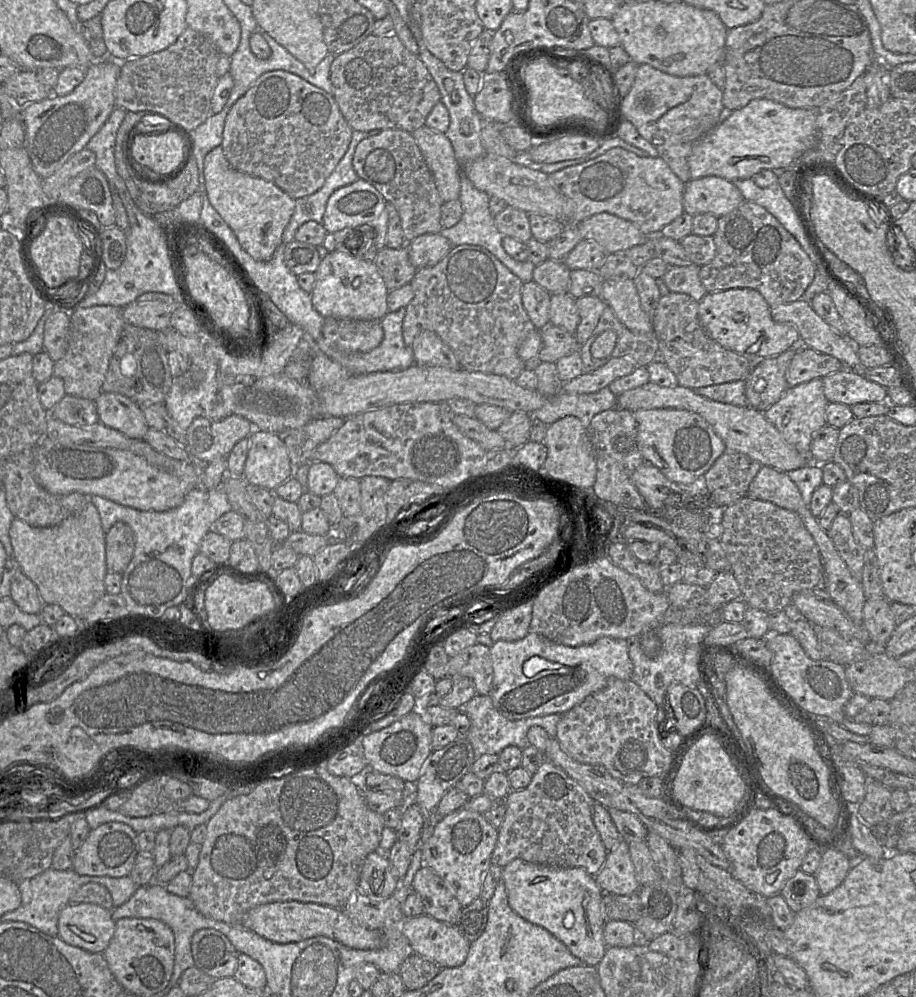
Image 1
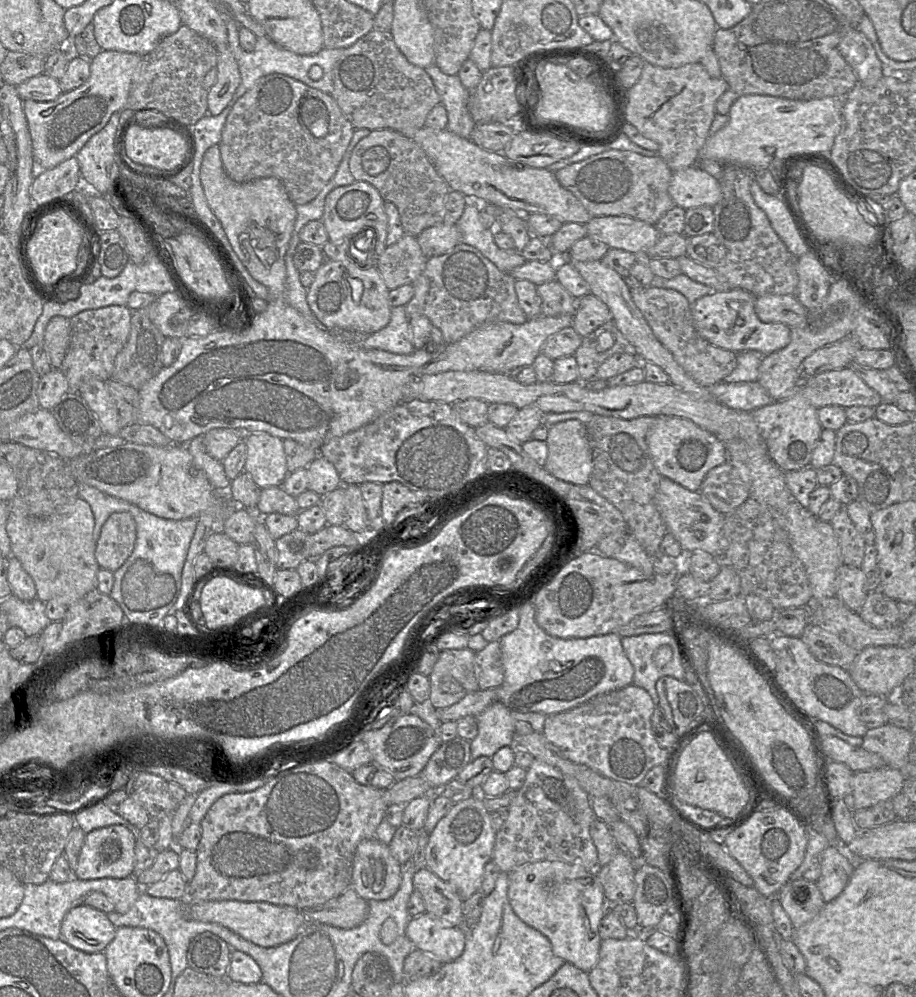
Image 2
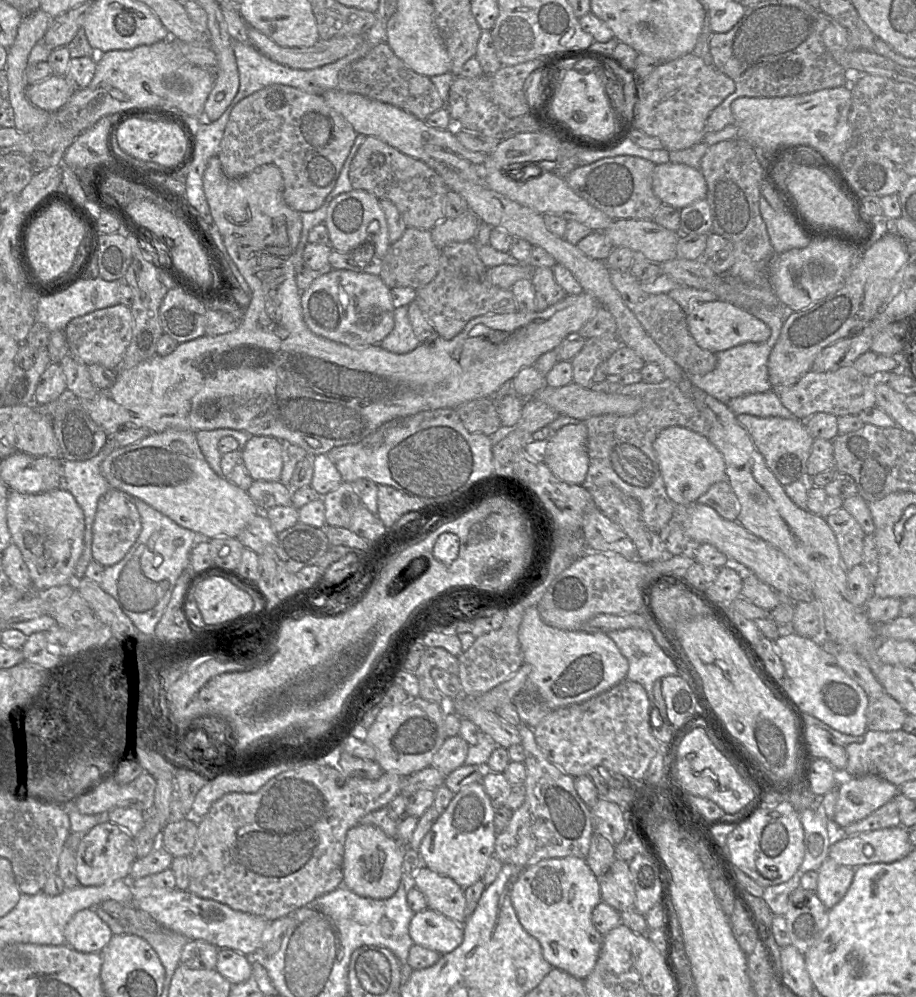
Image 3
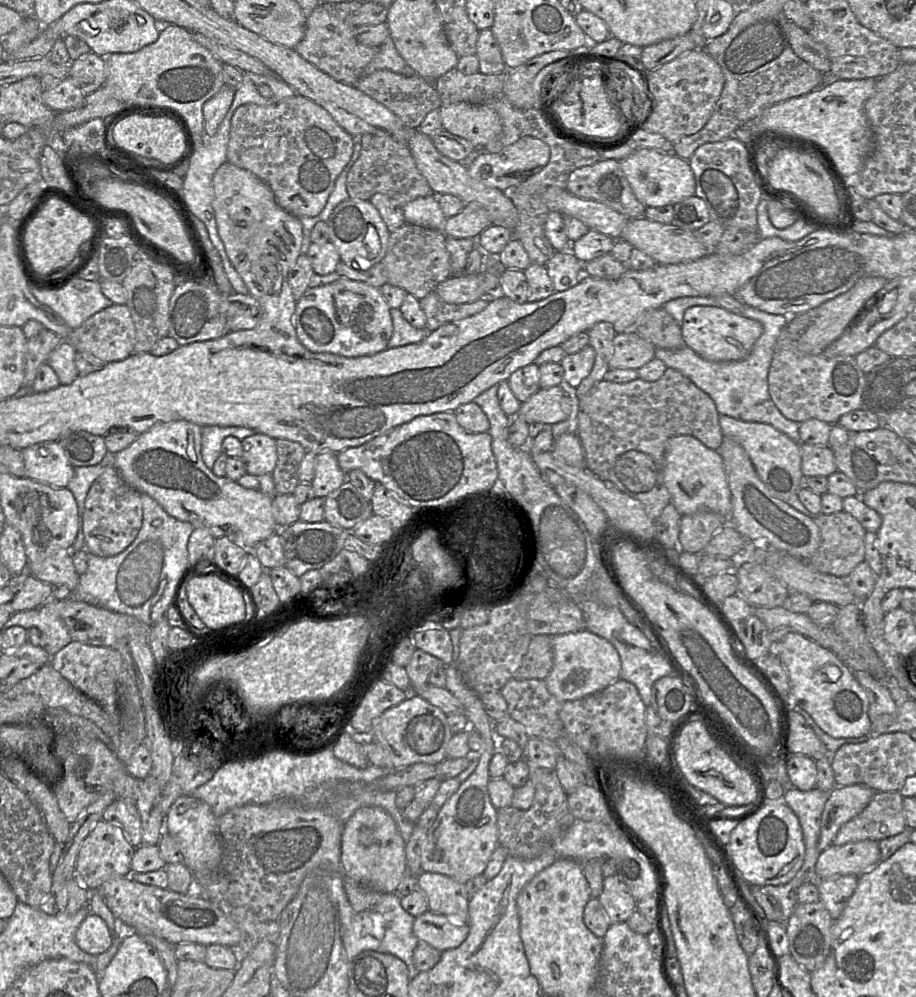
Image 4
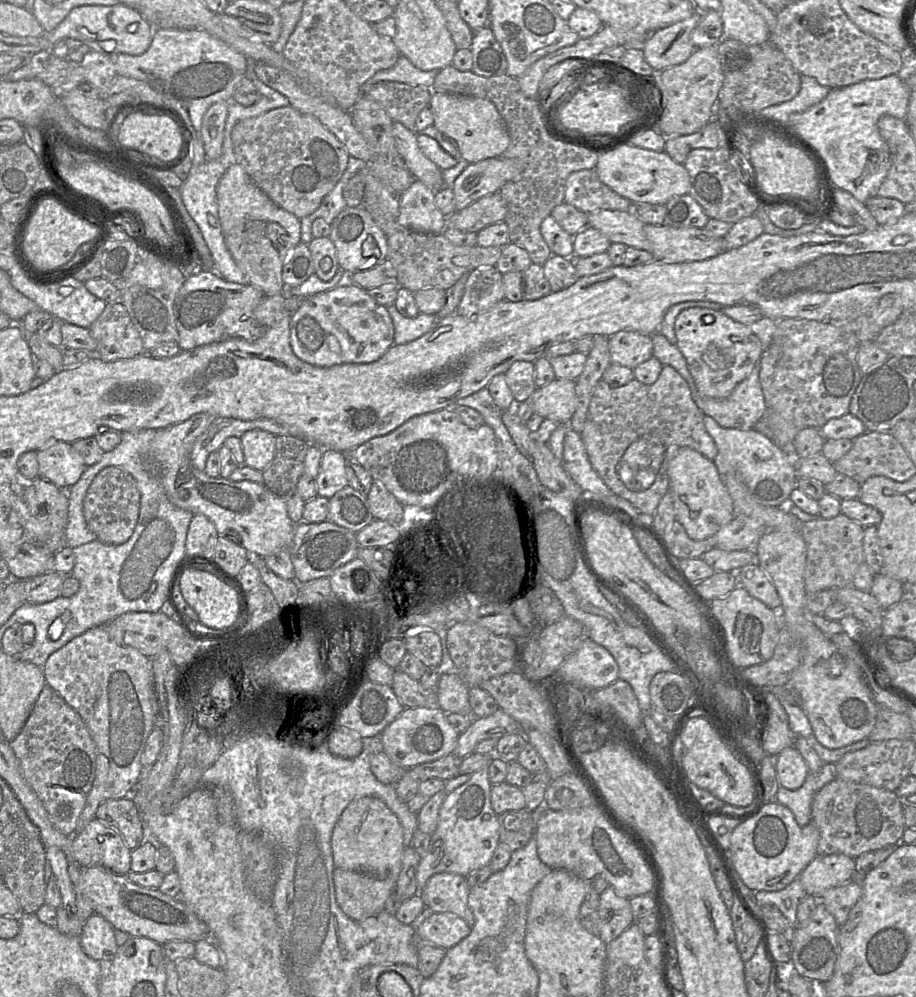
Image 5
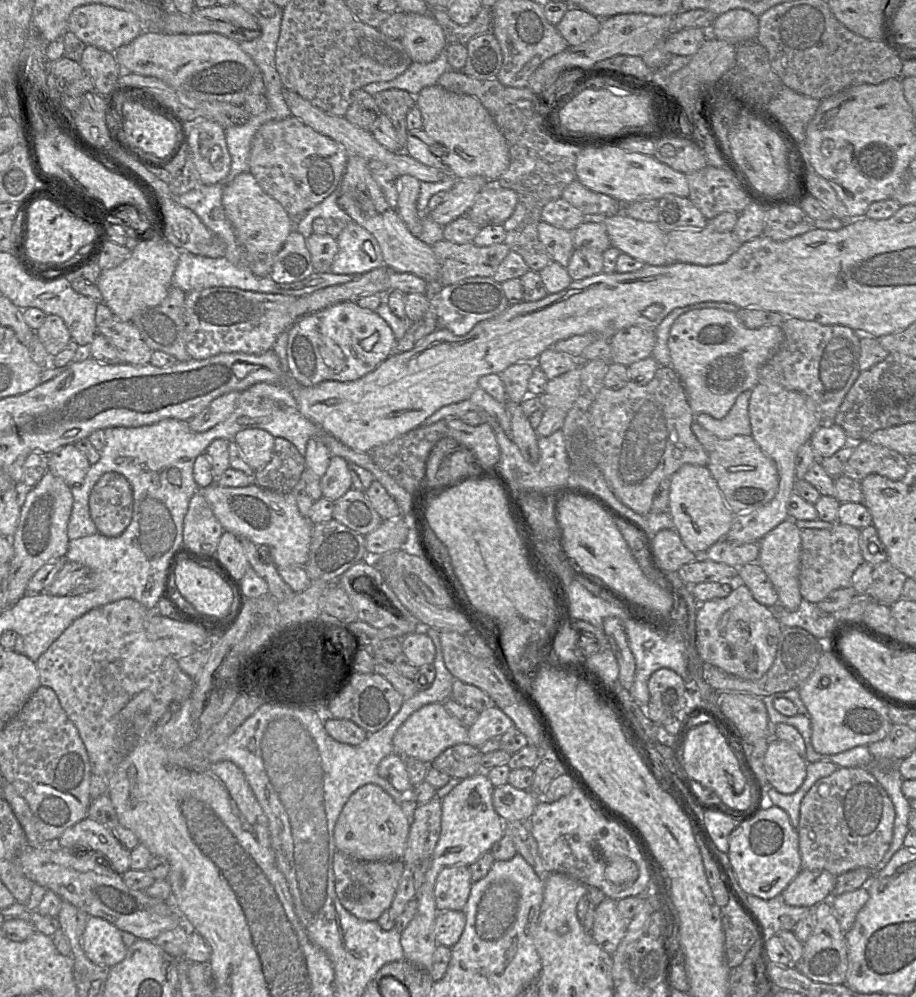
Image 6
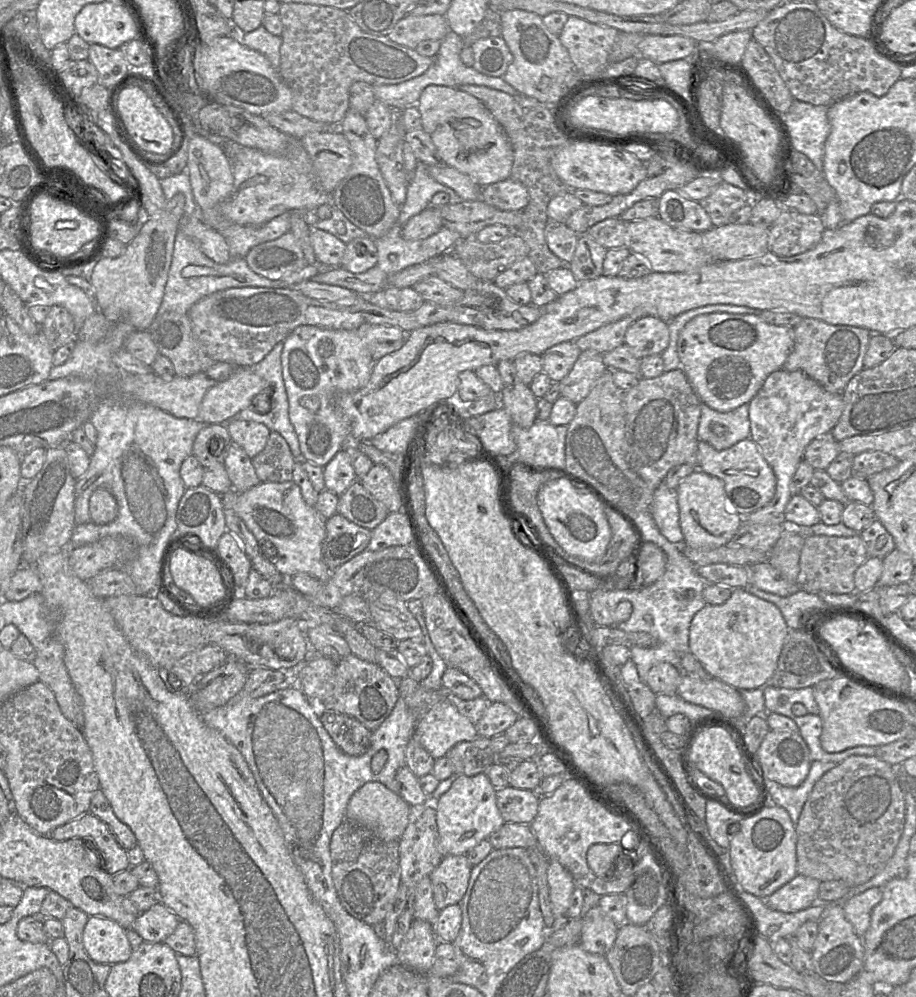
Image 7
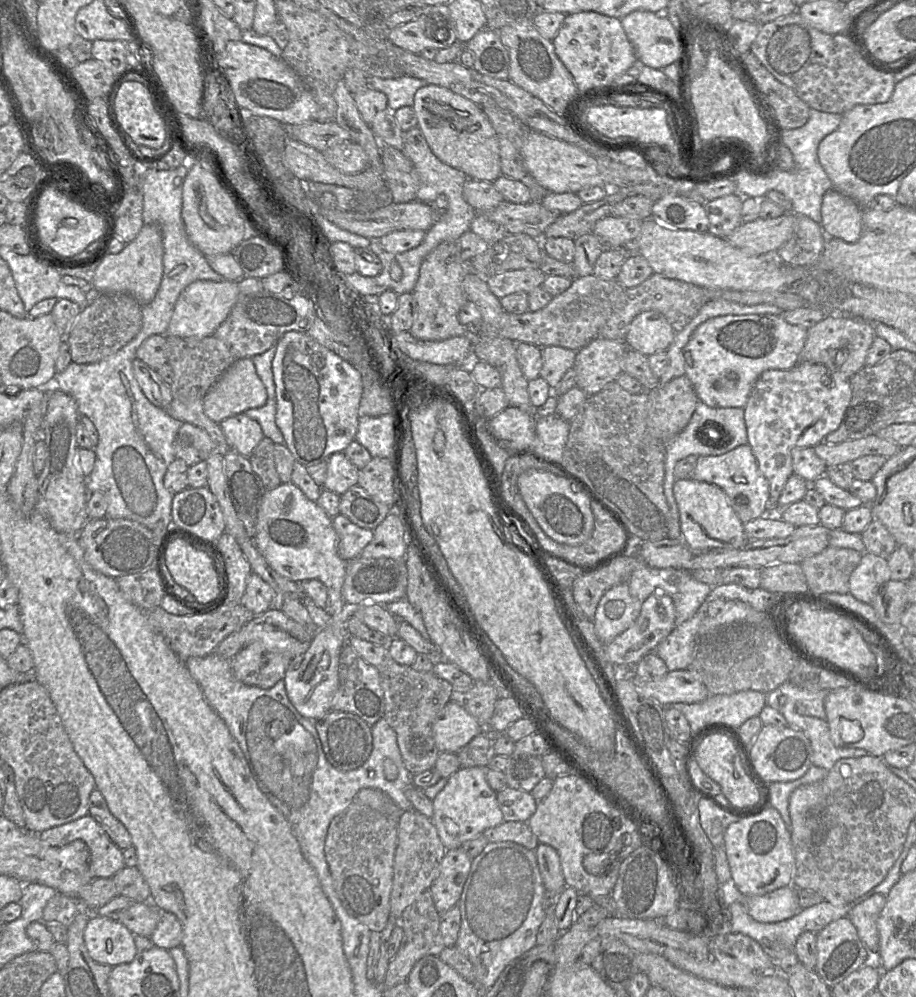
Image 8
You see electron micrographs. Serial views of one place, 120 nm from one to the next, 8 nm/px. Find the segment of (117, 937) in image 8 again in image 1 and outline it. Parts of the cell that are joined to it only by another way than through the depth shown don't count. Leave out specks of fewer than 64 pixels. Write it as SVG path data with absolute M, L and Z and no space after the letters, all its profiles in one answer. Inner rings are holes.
M95 903L66 905L59 913L58 936L67 944L102 953L115 931L111 910Z

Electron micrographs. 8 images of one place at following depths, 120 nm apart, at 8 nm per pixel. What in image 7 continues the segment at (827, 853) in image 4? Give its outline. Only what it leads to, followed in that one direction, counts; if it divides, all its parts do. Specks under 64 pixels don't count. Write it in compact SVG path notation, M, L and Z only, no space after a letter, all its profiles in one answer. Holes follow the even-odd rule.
M797 874L769 896L765 903L769 908L784 913L807 909L818 902L820 884L817 879Z

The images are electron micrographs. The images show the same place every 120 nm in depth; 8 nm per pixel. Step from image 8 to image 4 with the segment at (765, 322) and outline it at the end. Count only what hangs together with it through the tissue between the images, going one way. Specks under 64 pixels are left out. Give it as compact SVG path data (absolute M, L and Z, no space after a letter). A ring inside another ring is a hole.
M693 306L684 312L681 333L685 345L703 359L712 362L738 361L749 355L754 343L763 333L763 325L719 306Z

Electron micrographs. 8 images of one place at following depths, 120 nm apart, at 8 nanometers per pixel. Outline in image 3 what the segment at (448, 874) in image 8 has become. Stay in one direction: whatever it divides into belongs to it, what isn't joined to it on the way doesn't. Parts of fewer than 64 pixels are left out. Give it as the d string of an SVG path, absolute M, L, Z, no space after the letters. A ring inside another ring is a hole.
M422 866L415 878L415 887L426 897L428 908L462 925L466 920L464 889L453 879Z

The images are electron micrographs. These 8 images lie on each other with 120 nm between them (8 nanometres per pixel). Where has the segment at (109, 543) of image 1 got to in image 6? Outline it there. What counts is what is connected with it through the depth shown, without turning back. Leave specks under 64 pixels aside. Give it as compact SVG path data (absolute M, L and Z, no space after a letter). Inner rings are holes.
M106 472L93 486L88 505L98 533L117 537L125 531L132 519L131 486L123 475Z

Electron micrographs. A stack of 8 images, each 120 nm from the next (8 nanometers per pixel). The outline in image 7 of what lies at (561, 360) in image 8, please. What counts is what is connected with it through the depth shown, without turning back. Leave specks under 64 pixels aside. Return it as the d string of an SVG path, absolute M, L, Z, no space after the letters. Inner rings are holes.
M562 342L542 354L543 372L552 382L559 383L573 368L581 350L575 342Z

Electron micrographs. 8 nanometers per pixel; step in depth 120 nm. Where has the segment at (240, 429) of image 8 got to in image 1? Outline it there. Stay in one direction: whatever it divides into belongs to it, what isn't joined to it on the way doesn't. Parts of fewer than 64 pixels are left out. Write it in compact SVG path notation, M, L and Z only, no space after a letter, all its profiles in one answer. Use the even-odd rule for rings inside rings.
M254 429L249 435L250 446L243 478L270 491L293 476L293 467L283 435Z

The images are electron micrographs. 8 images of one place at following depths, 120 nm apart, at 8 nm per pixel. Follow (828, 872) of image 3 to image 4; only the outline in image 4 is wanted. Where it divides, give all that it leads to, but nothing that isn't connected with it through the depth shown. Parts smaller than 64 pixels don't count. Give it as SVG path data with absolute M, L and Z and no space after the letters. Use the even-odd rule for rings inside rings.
M833 875L817 880L819 901L823 903L833 921L841 915L857 885L856 875Z

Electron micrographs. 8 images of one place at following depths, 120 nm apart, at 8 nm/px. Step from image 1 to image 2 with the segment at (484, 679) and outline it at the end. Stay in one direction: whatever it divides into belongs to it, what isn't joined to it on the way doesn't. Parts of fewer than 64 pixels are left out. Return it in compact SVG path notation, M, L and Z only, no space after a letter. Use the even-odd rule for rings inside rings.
M469 648L448 649L440 651L437 662L431 674L428 676L430 682L429 703L435 699L434 681L440 682L443 676L455 678L467 692L479 690L478 681L475 676L474 660L476 652Z

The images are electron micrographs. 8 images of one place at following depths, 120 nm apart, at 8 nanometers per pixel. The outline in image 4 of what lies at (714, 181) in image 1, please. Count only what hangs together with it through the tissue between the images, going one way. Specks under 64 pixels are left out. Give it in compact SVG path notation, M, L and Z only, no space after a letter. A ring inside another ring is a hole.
M636 148L619 162L634 195L645 207L674 205L695 195L695 178L688 160L684 160L673 153Z

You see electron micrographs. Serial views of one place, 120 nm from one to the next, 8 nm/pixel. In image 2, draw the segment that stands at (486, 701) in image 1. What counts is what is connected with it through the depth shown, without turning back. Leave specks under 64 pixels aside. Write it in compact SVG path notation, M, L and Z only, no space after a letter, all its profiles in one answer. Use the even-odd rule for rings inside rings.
M496 701L477 715L478 734L470 741L471 760L492 757L500 748L510 746L517 721L528 722L534 732L542 733L546 716L537 712L519 712Z

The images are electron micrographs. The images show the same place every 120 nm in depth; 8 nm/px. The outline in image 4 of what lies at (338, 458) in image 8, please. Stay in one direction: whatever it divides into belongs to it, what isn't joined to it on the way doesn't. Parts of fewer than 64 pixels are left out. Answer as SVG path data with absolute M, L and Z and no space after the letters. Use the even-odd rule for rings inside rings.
M323 452L316 455L311 482L315 497L326 498L346 480L347 473L340 468L336 453Z

